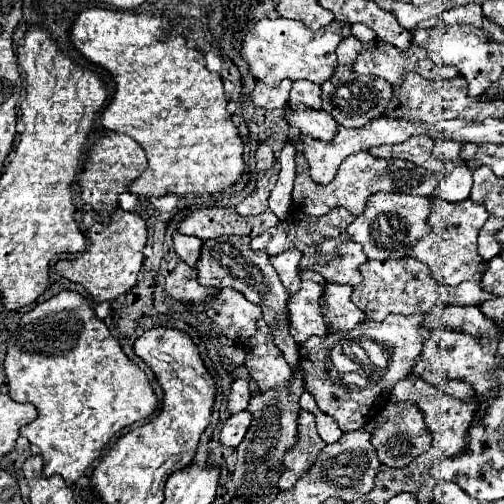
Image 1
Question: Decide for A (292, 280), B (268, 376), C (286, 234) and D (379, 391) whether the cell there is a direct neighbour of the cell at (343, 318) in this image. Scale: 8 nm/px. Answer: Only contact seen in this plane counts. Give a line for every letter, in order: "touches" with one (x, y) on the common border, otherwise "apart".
A: apart
B: apart
C: touches (340, 283)
D: touches (347, 330)

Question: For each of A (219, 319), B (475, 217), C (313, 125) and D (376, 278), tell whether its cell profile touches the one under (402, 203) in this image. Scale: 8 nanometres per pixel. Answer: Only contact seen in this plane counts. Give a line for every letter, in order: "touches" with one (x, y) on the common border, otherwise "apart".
A: apart
B: touches (429, 228)
C: apart
D: touches (388, 259)

